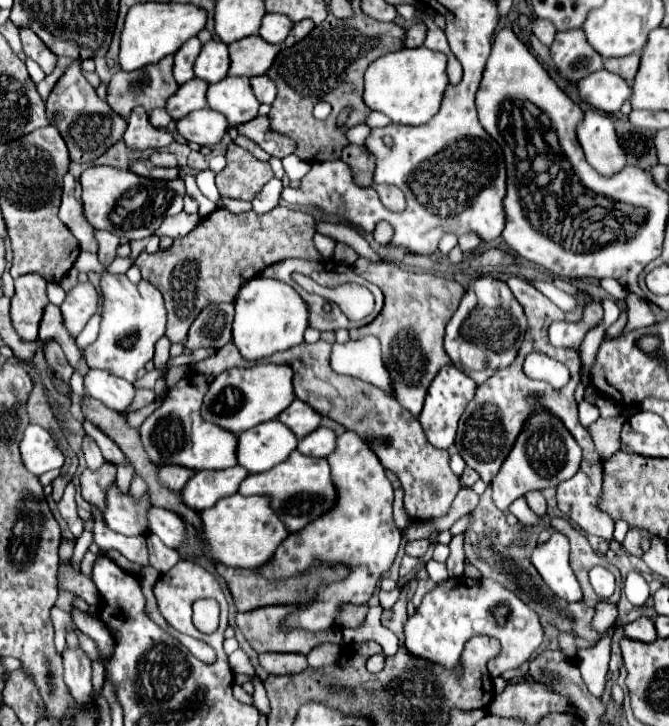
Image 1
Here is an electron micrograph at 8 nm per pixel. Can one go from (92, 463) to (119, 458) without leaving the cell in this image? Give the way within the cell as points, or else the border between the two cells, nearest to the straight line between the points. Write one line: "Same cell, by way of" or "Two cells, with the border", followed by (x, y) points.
Two cells, with the border (85, 434), (91, 436), (95, 440), (95, 443), (97, 443), (99, 449), (101, 449), (101, 453), (103, 453), (105, 462)

